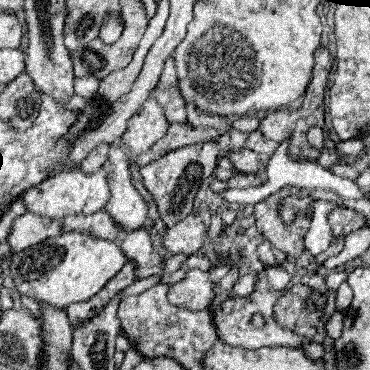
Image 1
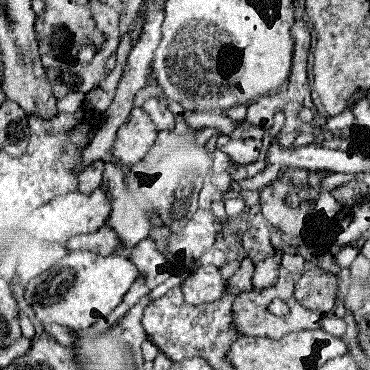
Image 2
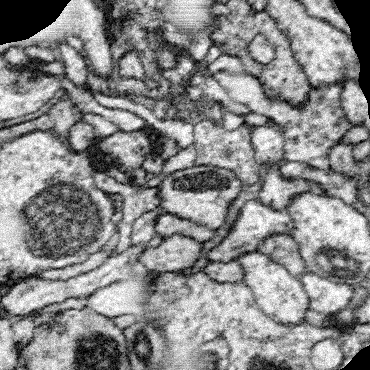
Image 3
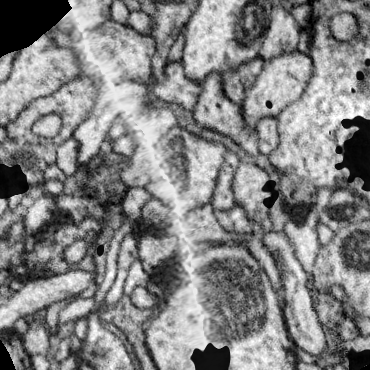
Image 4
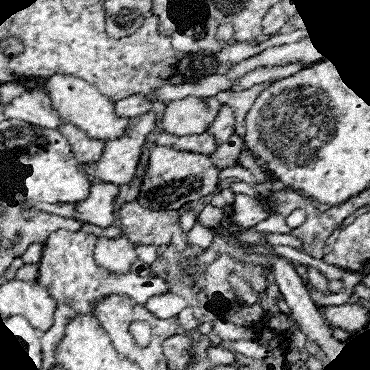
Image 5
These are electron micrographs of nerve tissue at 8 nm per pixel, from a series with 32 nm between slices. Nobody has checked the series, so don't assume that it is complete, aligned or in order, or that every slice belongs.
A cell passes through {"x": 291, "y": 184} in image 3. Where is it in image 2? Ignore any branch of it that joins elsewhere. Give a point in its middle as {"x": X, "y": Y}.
{"x": 150, "y": 260}

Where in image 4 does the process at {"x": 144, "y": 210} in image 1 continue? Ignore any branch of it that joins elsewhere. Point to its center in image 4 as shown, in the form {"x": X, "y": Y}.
{"x": 214, "y": 112}

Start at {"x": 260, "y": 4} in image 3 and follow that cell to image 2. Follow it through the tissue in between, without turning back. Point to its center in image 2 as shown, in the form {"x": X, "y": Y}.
{"x": 335, "y": 327}

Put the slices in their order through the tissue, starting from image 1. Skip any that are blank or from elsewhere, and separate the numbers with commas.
1, 2, 5, 4, 3

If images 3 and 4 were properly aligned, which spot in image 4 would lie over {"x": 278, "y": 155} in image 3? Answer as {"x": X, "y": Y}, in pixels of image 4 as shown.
{"x": 146, "y": 88}

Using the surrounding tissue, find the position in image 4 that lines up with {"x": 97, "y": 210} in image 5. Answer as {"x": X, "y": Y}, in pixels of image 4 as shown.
{"x": 170, "y": 88}

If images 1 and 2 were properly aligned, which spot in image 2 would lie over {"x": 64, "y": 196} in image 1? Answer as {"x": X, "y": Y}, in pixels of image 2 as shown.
{"x": 68, "y": 216}

